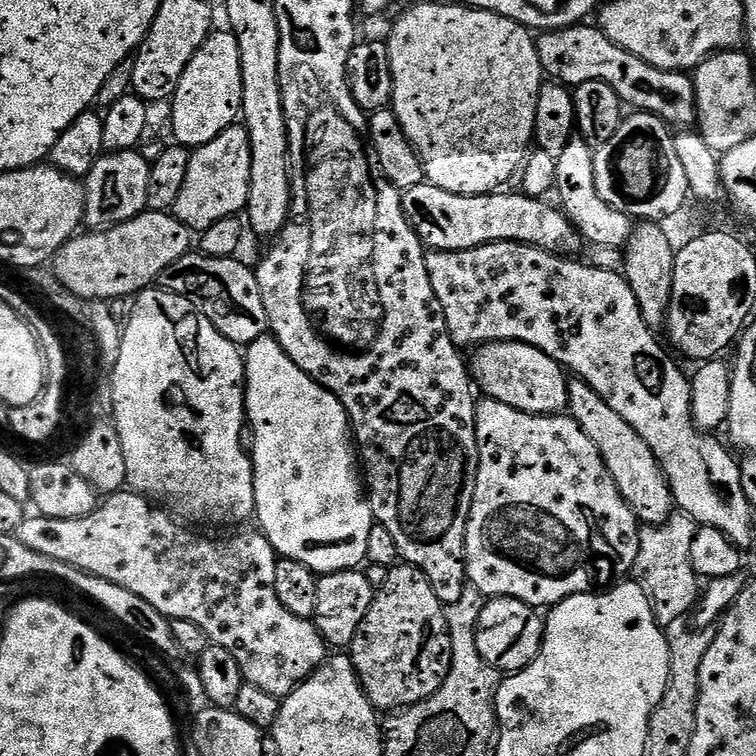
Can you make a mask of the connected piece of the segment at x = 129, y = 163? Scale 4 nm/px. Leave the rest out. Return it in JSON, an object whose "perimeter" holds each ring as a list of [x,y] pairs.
{"perimeter":[[[143,151],[108,152],[90,170],[84,185],[84,224],[92,230],[112,228],[140,215],[147,209],[146,194],[150,187],[151,163]]]}

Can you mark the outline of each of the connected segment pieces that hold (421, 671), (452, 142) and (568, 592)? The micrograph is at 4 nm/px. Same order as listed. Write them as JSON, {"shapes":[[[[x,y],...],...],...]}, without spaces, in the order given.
{"shapes":[[[[403,562],[388,569],[386,582],[376,589],[374,602],[366,618],[362,618],[362,626],[358,626],[358,634],[350,649],[356,677],[360,679],[373,708],[384,714],[410,708],[429,700],[440,689],[442,682],[446,682],[446,674],[450,674],[452,651],[448,623],[444,617],[445,607],[438,594],[434,594],[434,586],[430,586],[422,570]]],[[[462,2],[456,4],[416,4],[408,8],[392,24],[392,33],[386,36],[388,53],[390,54],[390,74],[392,75],[392,113],[398,118],[406,138],[419,154],[424,167],[427,183],[438,186],[450,194],[466,194],[481,196],[491,192],[499,192],[512,175],[521,171],[522,165],[534,144],[536,135],[536,111],[538,110],[538,94],[546,82],[543,66],[539,62],[536,49],[537,41],[533,33],[524,25],[514,22],[505,16],[487,12],[481,8],[467,8]]],[[[484,398],[476,406],[476,441],[478,442],[478,474],[474,486],[474,502],[470,506],[470,518],[466,522],[464,571],[467,583],[477,588],[481,597],[514,598],[518,602],[526,602],[534,609],[548,610],[571,596],[607,589],[613,582],[631,573],[635,559],[638,558],[641,525],[628,503],[622,498],[618,486],[614,486],[614,478],[610,478],[610,470],[606,470],[606,462],[602,462],[602,454],[598,454],[598,446],[594,446],[594,442],[590,442],[590,438],[582,434],[582,426],[578,426],[578,422],[574,422],[571,416],[567,414],[535,416],[514,406],[506,406],[497,400]]]]}

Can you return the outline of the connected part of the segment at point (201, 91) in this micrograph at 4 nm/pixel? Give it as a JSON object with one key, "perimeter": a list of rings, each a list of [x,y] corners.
{"perimeter":[[[230,30],[213,31],[212,35],[202,42],[198,54],[190,58],[190,66],[182,74],[178,82],[178,90],[172,96],[172,137],[175,143],[184,145],[189,150],[201,148],[209,144],[222,130],[233,127],[242,116],[242,58],[238,54],[238,38]]]}

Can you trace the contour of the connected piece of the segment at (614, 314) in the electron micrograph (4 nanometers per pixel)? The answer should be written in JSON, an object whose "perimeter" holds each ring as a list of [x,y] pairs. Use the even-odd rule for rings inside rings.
{"perimeter":[[[503,240],[497,244],[483,244],[477,248],[462,250],[461,252],[429,251],[427,258],[426,270],[430,274],[430,282],[434,286],[434,294],[438,294],[438,302],[442,302],[442,310],[446,314],[448,329],[452,335],[452,341],[456,343],[457,348],[461,350],[469,348],[469,350],[472,350],[477,346],[497,344],[503,340],[517,340],[520,344],[534,346],[538,350],[542,350],[542,354],[546,354],[550,358],[557,360],[575,379],[585,380],[625,422],[630,422],[630,427],[633,428],[634,434],[638,434],[638,438],[642,438],[642,442],[646,442],[646,446],[650,446],[650,450],[656,455],[657,462],[660,463],[660,469],[664,471],[664,477],[668,480],[675,507],[683,515],[695,520],[697,525],[713,528],[714,530],[722,530],[722,534],[726,534],[729,542],[735,544],[741,550],[747,550],[751,546],[752,512],[754,512],[754,506],[746,498],[746,490],[742,490],[742,478],[740,477],[741,461],[739,459],[735,460],[728,453],[729,445],[723,439],[720,441],[718,438],[719,435],[701,432],[696,427],[696,423],[692,420],[692,411],[690,410],[689,377],[677,361],[672,361],[664,353],[665,345],[663,343],[660,345],[656,341],[657,333],[646,326],[646,322],[642,318],[642,310],[634,298],[634,290],[630,290],[628,281],[624,279],[619,271],[607,272],[604,268],[591,268],[590,265],[583,264],[580,258],[558,256],[554,252],[535,248],[532,244],[519,244],[513,240]]]}

